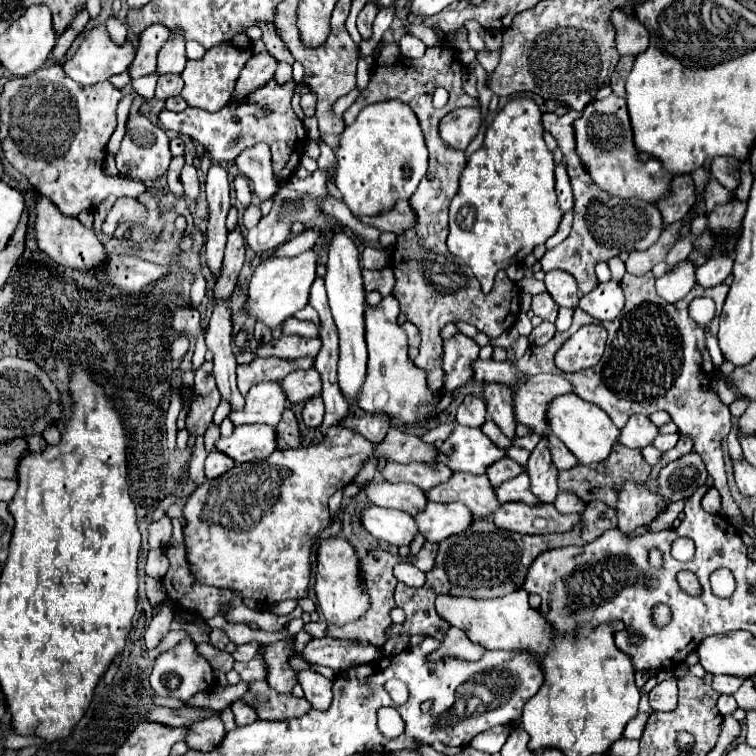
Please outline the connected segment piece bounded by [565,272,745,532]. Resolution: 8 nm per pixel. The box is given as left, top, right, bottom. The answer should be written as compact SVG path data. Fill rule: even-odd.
M651 272L645 276L625 274L621 286L625 294L625 306L621 314L615 320L601 324L609 332L607 354L603 354L603 362L593 368L565 374L565 378L571 382L573 392L579 398L603 408L617 428L623 428L633 414L649 416L659 410L659 404L679 404L679 434L689 436L693 440L693 452L701 454L705 460L707 472L713 478L713 488L717 488L721 494L721 514L731 518L743 532L743 516L729 494L721 452L721 440L731 430L731 414L729 408L709 388L715 366L709 352L705 350L701 328L689 318L689 304L693 298L701 294L713 298L717 304L717 316L711 320L711 332L717 334L719 312L727 298L729 286L719 284L709 288L709 292L697 292L699 288L695 286L683 300L675 304L667 304L657 296L655 276ZM695 328L699 328L699 332ZM701 350L705 350L705 358Z

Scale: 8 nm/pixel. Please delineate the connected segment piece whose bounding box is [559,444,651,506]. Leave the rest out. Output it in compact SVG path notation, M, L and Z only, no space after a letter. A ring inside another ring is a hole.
M615 444L615 448L611 450L611 454L609 454L609 458L605 462L597 462L597 464L589 464L589 466L577 464L575 468L561 470L559 472L559 490L561 492L573 492L583 502L599 498L601 502L605 502L609 506L615 506L615 502L617 502L615 488L621 482L625 482L625 480L645 482L649 478L649 474L651 474L651 466L643 460L639 450L631 450L631 448L625 448L621 444Z

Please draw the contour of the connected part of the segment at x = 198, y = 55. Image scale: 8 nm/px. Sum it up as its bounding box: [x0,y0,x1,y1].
[185,41,206,60]

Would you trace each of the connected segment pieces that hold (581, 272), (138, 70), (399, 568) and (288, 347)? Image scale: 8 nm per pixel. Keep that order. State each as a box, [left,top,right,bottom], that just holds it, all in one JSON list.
[[539,110,663,292],[129,24,169,78],[393,562,426,586],[257,336,321,360]]

